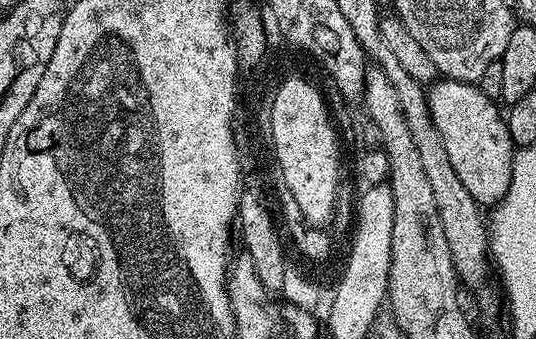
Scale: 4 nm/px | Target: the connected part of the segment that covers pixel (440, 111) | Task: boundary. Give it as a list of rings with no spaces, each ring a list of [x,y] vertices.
[[[446,77],[430,84],[427,104],[433,125],[437,125],[437,133],[441,133],[445,153],[449,153],[453,170],[457,172],[457,178],[465,185],[465,189],[469,189],[480,208],[490,209],[500,203],[513,177],[513,161],[517,150],[514,141],[510,139],[504,112],[499,112],[500,104],[490,99],[476,84]]]

